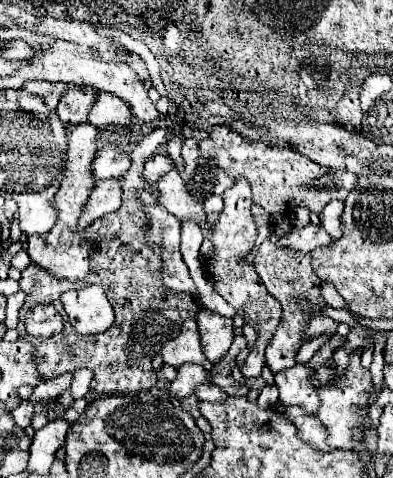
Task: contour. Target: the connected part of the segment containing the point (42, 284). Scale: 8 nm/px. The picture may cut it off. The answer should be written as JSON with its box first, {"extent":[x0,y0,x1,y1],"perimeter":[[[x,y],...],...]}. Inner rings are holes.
{"extent":[18,128,200,395],"perimeter":[[[165,128],[155,129],[144,136],[133,148],[131,166],[122,181],[124,203],[121,208],[84,229],[82,235],[85,241],[92,243],[92,253],[90,253],[90,273],[82,283],[68,281],[68,279],[54,279],[54,275],[38,267],[34,261],[22,271],[22,277],[18,283],[20,283],[20,291],[26,293],[26,303],[20,309],[24,313],[34,305],[50,303],[56,307],[64,320],[66,313],[60,303],[60,295],[64,293],[64,289],[72,290],[96,283],[96,285],[102,285],[102,289],[106,291],[106,297],[112,303],[114,315],[116,315],[112,327],[104,333],[80,335],[74,331],[72,325],[63,323],[64,329],[58,335],[48,339],[28,337],[24,331],[24,323],[20,319],[20,325],[18,325],[20,337],[28,339],[34,345],[36,369],[44,379],[56,379],[62,373],[74,373],[76,369],[86,367],[94,373],[90,387],[96,395],[130,395],[142,389],[150,389],[158,381],[152,369],[152,359],[160,353],[166,341],[174,339],[180,333],[182,323],[186,319],[194,319],[198,315],[200,309],[190,295],[170,291],[162,283],[160,249],[152,249],[144,241],[148,217],[144,215],[143,203],[137,198],[138,196],[127,196],[127,192],[138,193],[144,189],[146,183],[142,177],[142,171],[145,161],[159,152],[169,135],[170,132]]]}

